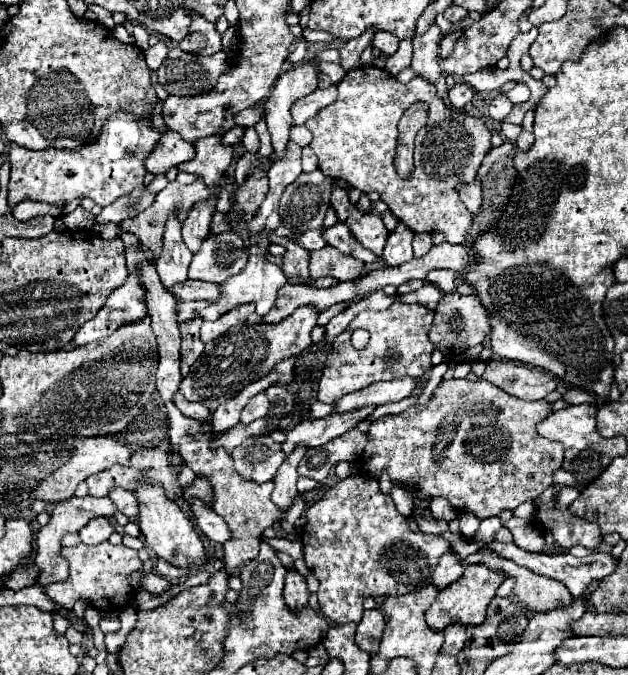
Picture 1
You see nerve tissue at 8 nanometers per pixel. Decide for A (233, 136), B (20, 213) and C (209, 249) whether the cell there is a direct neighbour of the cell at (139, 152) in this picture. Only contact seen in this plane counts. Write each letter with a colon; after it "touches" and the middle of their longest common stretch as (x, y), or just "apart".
A: apart
B: touches (37, 201)
C: apart

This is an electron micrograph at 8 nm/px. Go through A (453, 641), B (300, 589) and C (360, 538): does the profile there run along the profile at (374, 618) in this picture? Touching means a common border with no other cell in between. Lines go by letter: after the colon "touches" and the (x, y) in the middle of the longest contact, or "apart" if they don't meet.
A: apart
B: apart
C: touches (361, 618)

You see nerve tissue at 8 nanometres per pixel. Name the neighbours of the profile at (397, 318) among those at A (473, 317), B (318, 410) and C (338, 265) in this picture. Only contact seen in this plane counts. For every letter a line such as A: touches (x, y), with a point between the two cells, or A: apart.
A: touches (428, 332)
B: touches (324, 402)
C: apart

